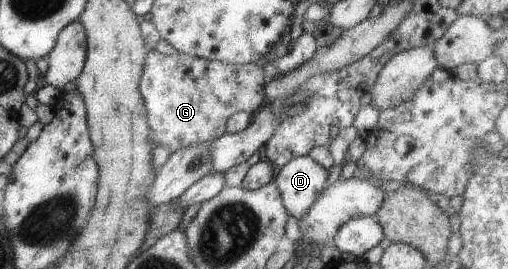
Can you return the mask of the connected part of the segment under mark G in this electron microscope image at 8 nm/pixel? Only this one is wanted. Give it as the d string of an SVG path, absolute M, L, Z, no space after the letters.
M153 50L146 52L138 92L146 113L148 142L154 149L159 144L166 146L171 153L194 143L205 143L226 133L226 121L237 112L253 114L263 103L263 70L255 63L230 64L222 61L189 57L187 54L173 52L161 55Z

